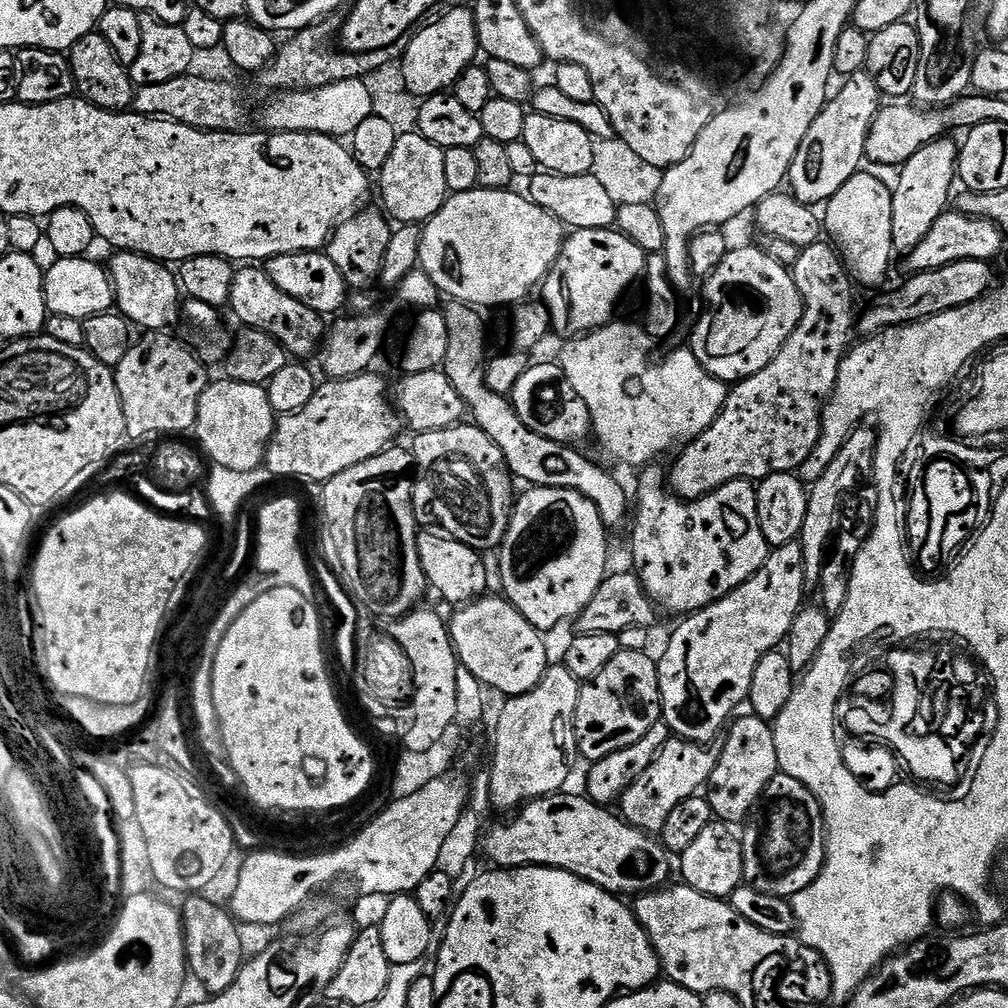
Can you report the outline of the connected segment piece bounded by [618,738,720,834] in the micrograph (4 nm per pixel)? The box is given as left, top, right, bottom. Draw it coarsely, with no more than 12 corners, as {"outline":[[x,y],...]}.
{"outline":[[670,738],[621,792],[619,815],[659,834],[707,785],[719,747]]}

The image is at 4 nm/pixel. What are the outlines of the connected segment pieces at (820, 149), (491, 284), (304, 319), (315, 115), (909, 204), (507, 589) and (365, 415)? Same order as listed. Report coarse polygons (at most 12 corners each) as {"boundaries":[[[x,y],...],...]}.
{"boundaries":[[[856,72],[814,118],[790,191],[823,205],[861,171],[882,107]],[[516,190],[454,192],[419,267],[477,310],[547,281],[565,225]],[[260,266],[237,271],[233,314],[292,358],[315,357],[325,317]],[[363,79],[285,91],[273,132],[348,138],[374,114]],[[957,141],[922,146],[892,188],[892,246],[907,254],[949,211]],[[527,489],[500,584],[536,628],[575,621],[609,575],[592,500]],[[383,378],[329,379],[281,415],[273,477],[327,482],[389,447]]]}

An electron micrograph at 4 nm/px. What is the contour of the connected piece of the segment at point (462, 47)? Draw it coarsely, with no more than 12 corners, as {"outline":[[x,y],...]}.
{"outline":[[452,8],[407,41],[415,98],[448,92],[480,52],[476,13]]}

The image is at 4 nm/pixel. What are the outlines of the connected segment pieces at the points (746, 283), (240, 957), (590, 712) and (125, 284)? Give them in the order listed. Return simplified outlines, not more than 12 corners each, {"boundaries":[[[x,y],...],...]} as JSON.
{"boundaries":[[[733,247],[705,284],[693,354],[758,374],[804,313],[789,265]],[[207,895],[184,904],[182,948],[208,994],[246,963],[241,925]],[[620,651],[580,689],[576,752],[595,762],[661,723],[660,669]],[[117,251],[114,300],[137,329],[172,330],[182,289],[167,263]]]}

